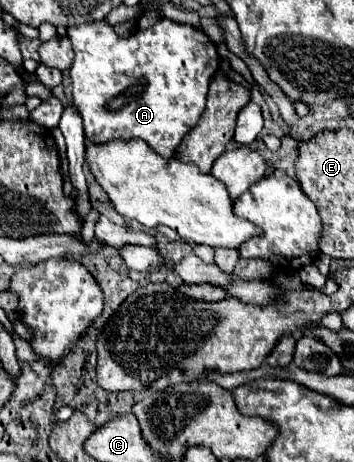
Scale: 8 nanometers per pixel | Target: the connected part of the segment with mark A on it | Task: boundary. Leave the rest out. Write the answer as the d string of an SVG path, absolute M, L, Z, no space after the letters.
M161 18L151 30L137 32L129 38L119 38L105 20L71 26L67 36L75 50L75 60L71 66L73 104L79 108L87 138L97 144L109 140L141 138L157 154L171 158L183 136L197 124L205 108L207 86L221 62L209 36L193 30L193 26L179 24L169 18Z

